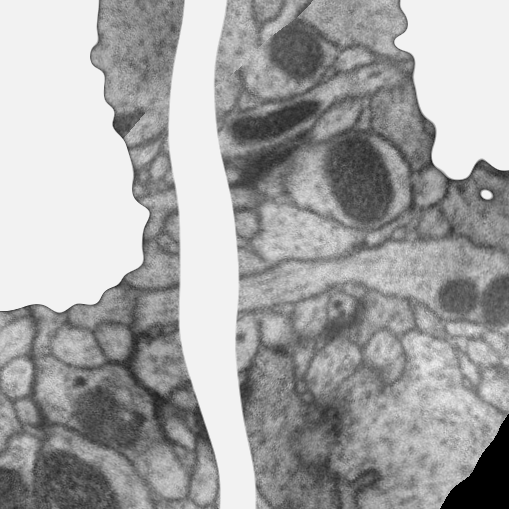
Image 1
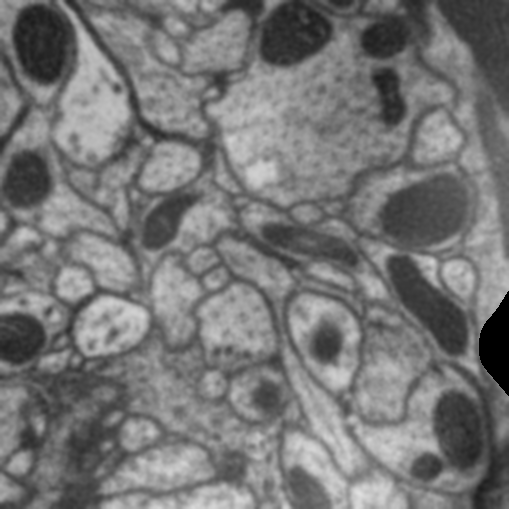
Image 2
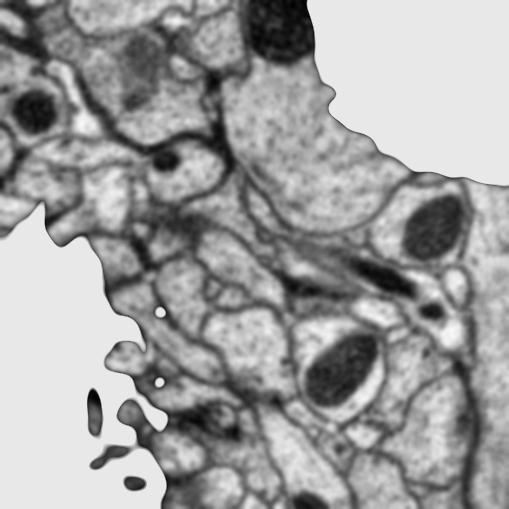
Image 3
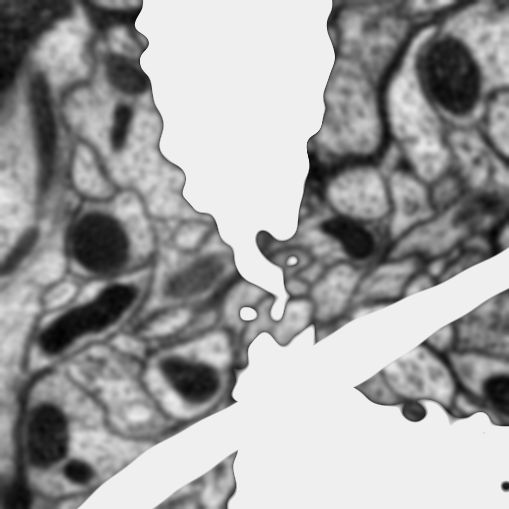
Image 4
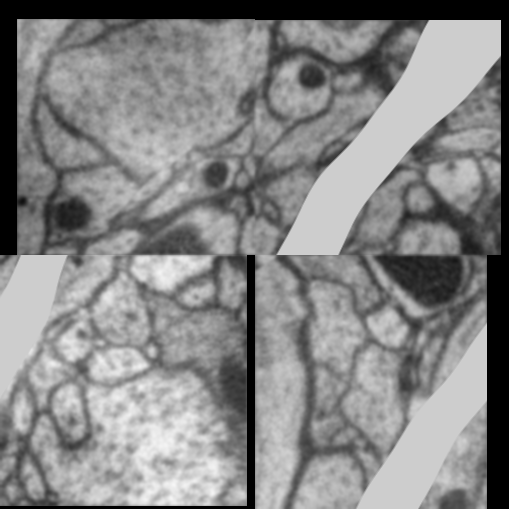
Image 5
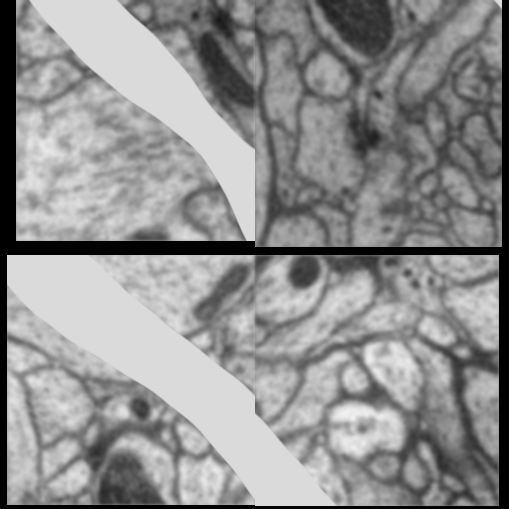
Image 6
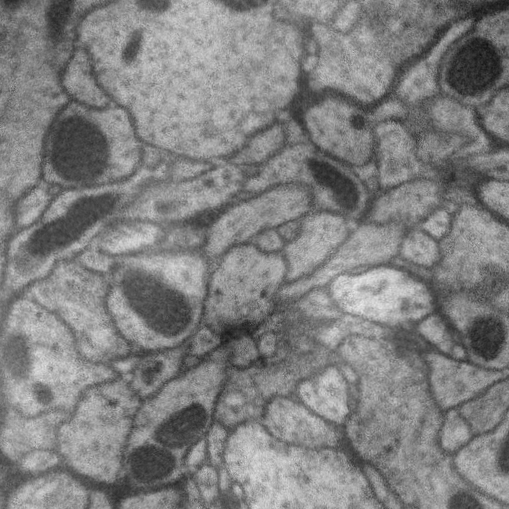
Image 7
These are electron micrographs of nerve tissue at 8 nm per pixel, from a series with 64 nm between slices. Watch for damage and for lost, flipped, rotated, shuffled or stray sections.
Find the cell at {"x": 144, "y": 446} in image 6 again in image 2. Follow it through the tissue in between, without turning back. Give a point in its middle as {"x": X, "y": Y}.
{"x": 327, "y": 335}

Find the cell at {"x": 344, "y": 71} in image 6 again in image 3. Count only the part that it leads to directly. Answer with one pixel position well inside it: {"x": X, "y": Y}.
{"x": 365, "y": 438}

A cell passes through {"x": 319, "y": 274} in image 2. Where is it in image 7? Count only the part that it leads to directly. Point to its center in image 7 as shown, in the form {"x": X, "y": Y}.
{"x": 128, "y": 238}

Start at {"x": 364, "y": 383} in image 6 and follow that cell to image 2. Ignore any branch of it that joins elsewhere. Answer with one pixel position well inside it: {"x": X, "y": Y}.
{"x": 74, "y": 283}

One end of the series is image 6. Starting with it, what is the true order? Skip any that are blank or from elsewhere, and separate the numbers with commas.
6, 5, 1, 3, 7, 4, 2

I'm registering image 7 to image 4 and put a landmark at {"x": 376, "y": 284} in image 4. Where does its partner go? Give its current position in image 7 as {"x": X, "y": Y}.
{"x": 368, "y": 247}

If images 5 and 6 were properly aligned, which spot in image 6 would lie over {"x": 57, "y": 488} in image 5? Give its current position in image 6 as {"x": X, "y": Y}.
{"x": 488, "y": 200}

